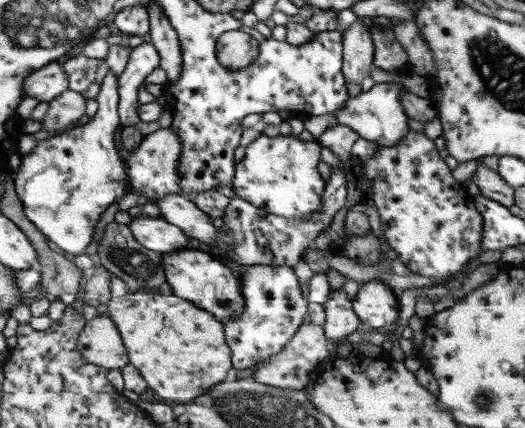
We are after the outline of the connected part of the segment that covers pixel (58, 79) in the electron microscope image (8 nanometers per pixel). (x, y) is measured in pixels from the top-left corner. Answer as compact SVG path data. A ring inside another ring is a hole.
M56 61L47 64L34 75L27 76L26 96L38 99L40 102L51 102L57 95L71 88L69 77L62 64Z

